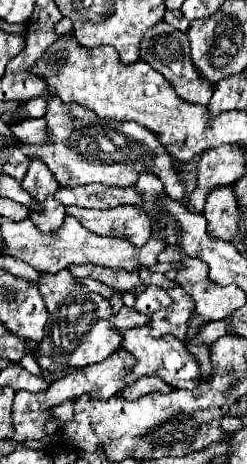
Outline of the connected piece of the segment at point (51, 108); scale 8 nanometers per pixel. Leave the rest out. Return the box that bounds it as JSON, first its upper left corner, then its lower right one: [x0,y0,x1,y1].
[19,96,185,200]

